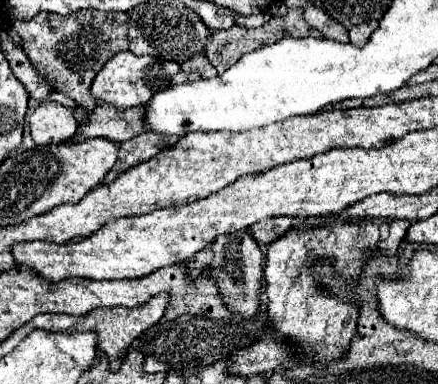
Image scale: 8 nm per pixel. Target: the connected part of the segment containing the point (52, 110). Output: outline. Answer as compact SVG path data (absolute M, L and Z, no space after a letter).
M48 99L42 101L34 109L34 113L30 115L28 121L30 121L30 129L32 129L32 139L38 145L64 143L78 129L74 111L62 103L48 101Z

